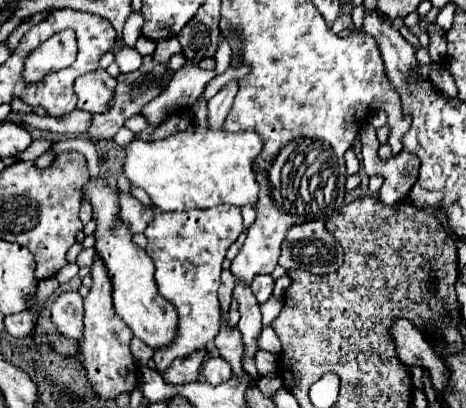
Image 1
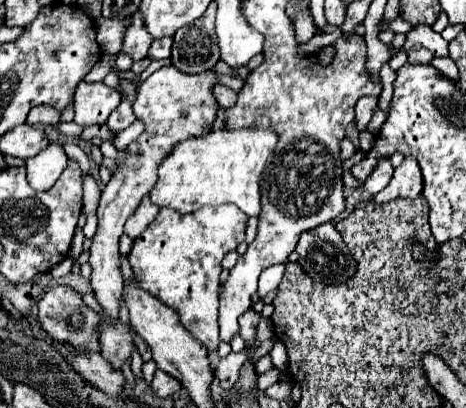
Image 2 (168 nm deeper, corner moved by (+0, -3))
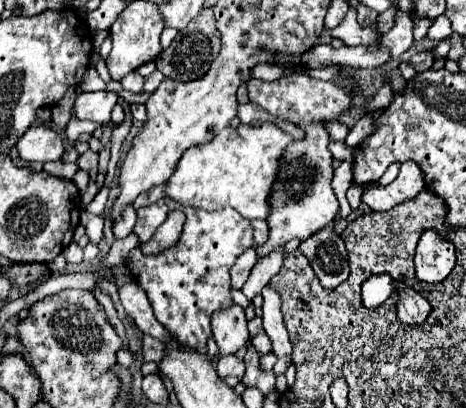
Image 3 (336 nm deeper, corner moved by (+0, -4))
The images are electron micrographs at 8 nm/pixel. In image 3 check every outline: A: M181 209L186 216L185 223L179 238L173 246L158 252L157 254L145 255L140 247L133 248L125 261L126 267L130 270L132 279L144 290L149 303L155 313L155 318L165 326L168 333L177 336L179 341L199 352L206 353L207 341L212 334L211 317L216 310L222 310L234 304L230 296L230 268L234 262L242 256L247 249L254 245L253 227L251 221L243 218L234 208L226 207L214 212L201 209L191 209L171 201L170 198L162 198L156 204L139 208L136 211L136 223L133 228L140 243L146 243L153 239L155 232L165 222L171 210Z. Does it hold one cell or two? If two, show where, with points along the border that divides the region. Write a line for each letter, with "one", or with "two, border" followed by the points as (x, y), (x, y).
A: one

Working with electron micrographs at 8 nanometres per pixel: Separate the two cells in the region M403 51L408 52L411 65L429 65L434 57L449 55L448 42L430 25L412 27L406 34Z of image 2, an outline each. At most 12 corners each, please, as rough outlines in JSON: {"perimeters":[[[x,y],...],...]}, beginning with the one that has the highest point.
{"perimeters":[[[430,25],[412,27],[402,50],[427,49],[434,57],[449,55],[448,42]],[[411,49],[408,63],[429,65],[434,55],[427,49]]]}

